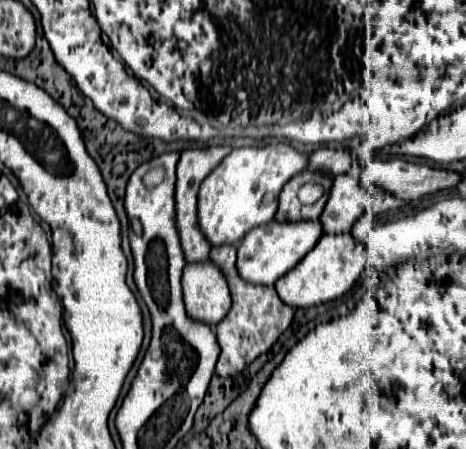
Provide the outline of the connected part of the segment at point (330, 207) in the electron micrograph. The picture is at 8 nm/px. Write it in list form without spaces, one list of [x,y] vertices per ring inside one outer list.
[[[353,175],[333,177],[331,193],[325,209],[319,217],[323,233],[347,233],[353,223],[369,205],[369,193],[361,187],[361,181]]]

